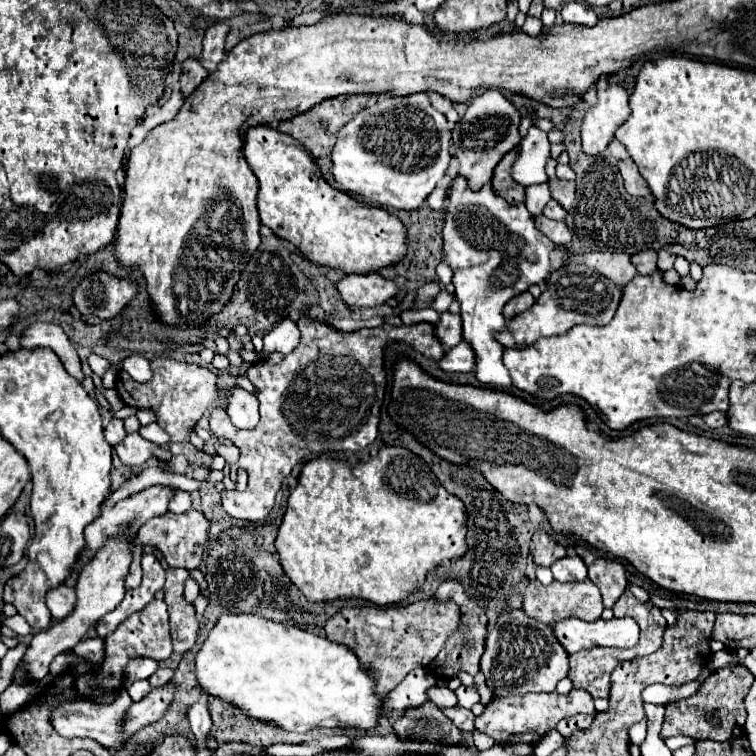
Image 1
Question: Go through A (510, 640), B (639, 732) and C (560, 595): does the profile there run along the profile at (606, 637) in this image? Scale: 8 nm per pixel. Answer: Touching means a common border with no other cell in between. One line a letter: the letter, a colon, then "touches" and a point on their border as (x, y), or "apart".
A: touches (559, 639)
B: apart
C: touches (577, 618)

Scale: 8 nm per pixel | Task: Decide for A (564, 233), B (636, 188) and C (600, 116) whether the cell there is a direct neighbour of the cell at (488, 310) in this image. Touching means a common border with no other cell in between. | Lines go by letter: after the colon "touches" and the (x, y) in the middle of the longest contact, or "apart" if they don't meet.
A: touches (542, 232)
B: apart
C: apart

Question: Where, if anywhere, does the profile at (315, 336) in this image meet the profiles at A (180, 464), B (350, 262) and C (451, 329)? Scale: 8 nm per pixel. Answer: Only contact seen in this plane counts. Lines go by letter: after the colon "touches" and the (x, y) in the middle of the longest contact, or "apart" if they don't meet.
A: apart
B: apart
C: touches (439, 337)

